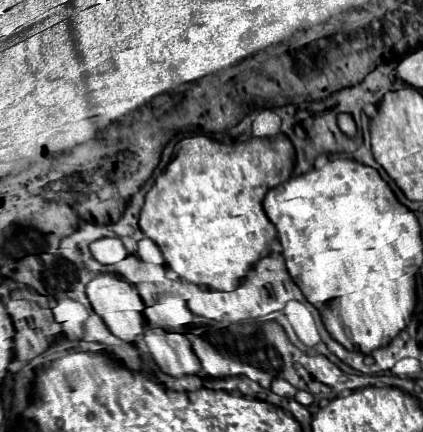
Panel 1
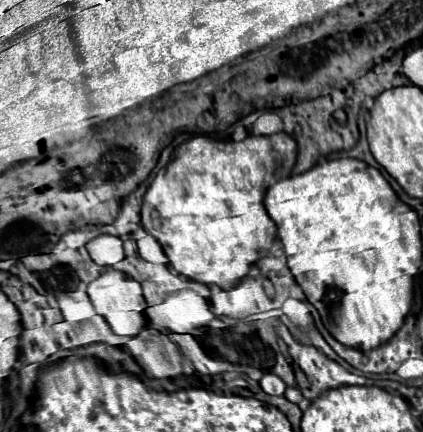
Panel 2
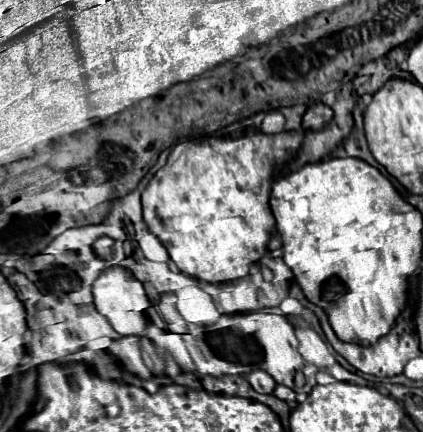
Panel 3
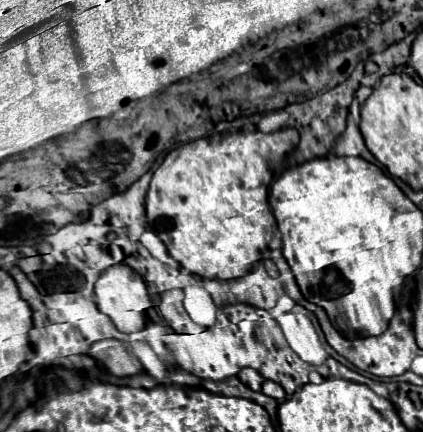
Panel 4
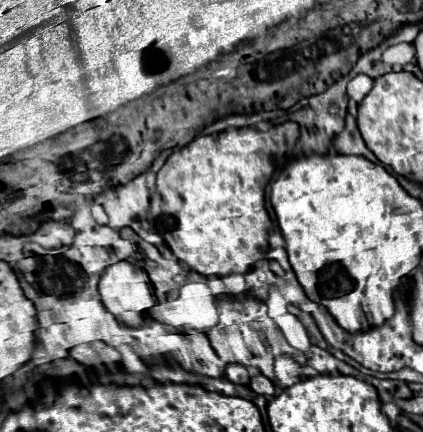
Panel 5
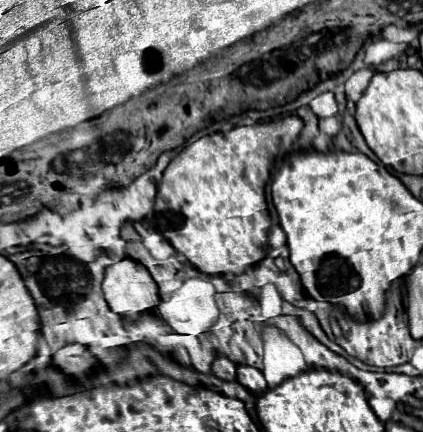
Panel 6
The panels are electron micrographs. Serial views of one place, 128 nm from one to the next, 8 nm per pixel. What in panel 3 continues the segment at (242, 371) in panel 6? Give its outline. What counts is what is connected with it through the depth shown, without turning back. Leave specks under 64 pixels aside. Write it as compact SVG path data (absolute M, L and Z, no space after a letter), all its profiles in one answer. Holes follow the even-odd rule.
M276 386L274 396L280 398L280 400L284 400L284 402L288 402L290 406L296 404L296 392L292 388L288 388L288 386Z

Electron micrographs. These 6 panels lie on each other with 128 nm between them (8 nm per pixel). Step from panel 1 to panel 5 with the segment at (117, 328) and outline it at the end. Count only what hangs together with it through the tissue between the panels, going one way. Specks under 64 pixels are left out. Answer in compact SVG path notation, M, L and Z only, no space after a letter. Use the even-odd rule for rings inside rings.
M130 262L108 266L100 278L98 292L106 310L116 318L124 312L142 314L156 304L148 274Z

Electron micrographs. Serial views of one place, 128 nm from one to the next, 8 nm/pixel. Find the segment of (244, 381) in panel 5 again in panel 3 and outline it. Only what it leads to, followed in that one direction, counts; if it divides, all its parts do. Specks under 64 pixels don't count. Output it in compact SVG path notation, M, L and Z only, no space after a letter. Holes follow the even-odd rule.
M256 370L248 376L248 382L252 384L252 388L256 392L262 392L262 394L272 394L274 388L276 388L276 382L272 380L272 376L268 376L268 372L264 370Z

